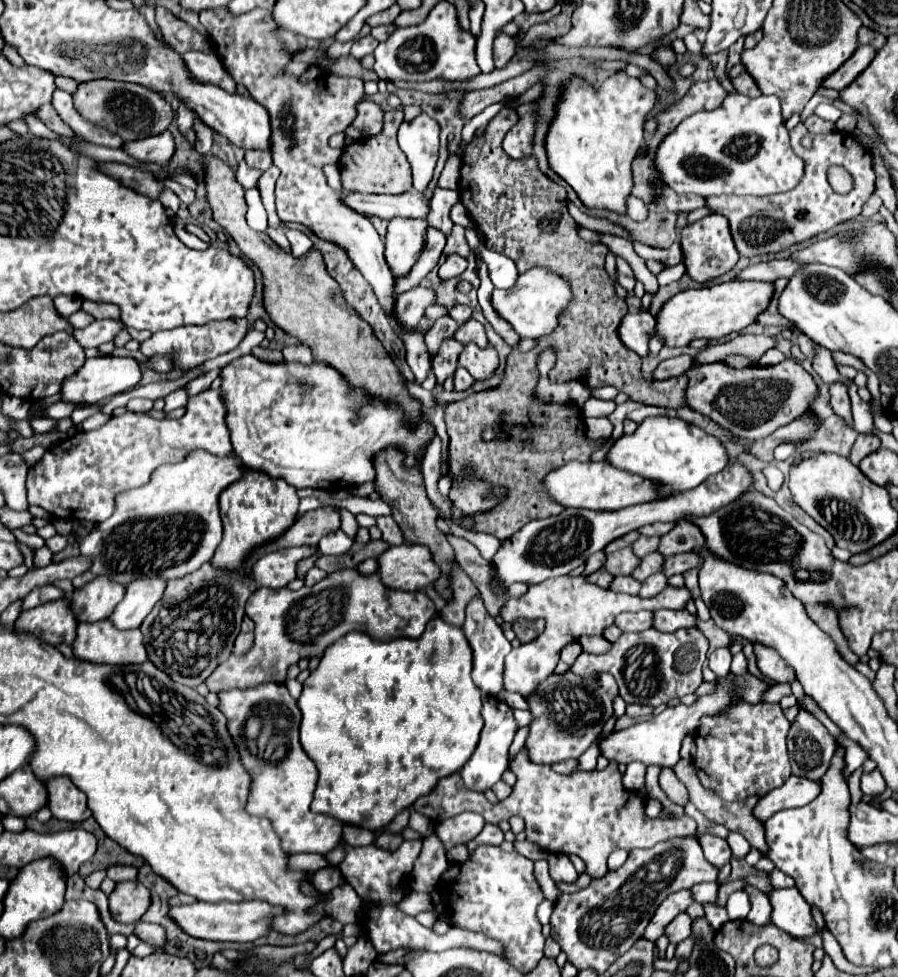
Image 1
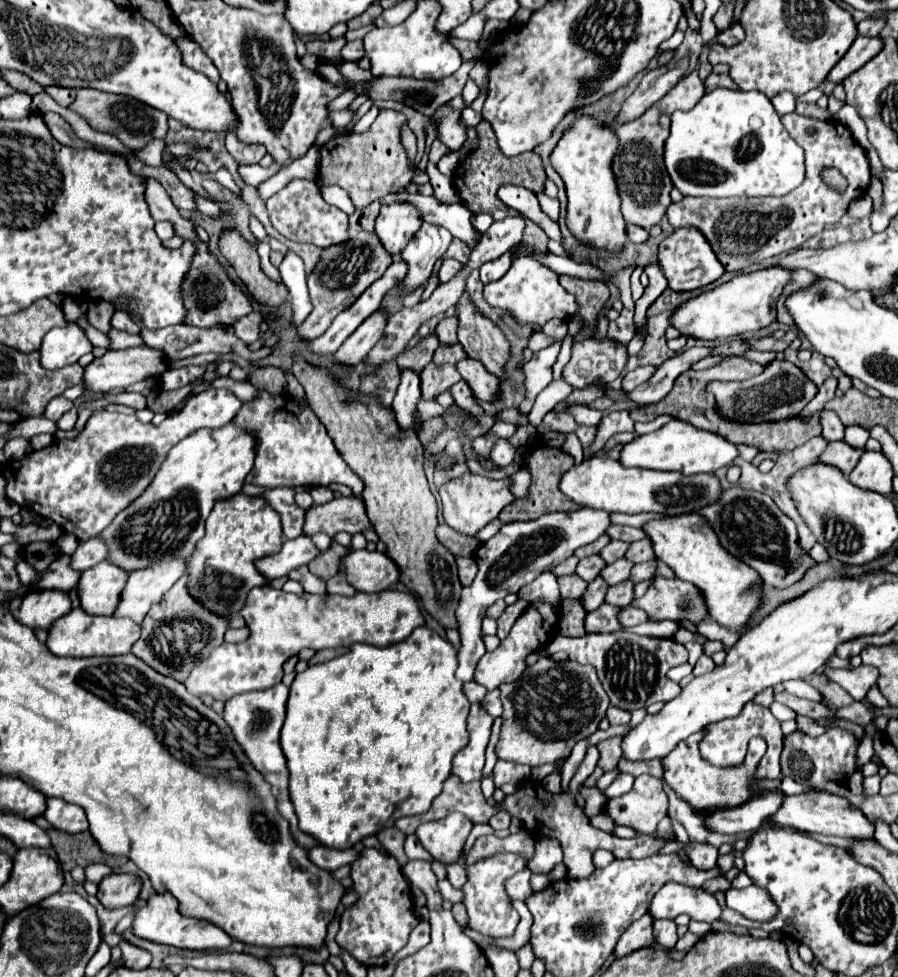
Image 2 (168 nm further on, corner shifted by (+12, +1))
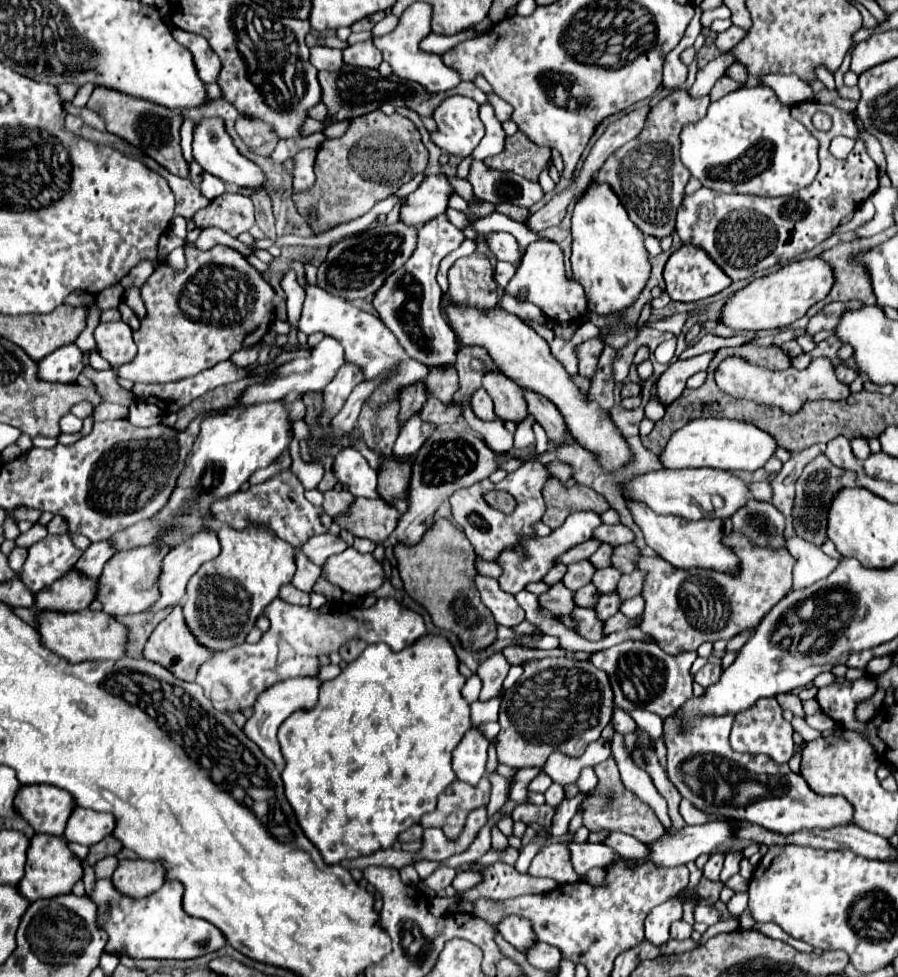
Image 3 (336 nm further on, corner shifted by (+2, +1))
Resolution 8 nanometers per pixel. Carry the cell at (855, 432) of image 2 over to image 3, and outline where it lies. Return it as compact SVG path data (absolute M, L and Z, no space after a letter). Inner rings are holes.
M862 437L852 439L852 451L854 451L854 455L856 455L858 459L866 459L866 457L870 455L868 443L866 443L866 439L862 439Z

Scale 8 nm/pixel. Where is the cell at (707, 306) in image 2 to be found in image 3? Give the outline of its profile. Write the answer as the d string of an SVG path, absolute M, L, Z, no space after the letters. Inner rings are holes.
M814 257L814 259L792 261L776 273L754 279L750 285L728 297L722 309L722 321L736 331L784 329L792 325L796 319L804 317L814 303L822 301L830 293L832 285L834 285L834 269L824 259Z

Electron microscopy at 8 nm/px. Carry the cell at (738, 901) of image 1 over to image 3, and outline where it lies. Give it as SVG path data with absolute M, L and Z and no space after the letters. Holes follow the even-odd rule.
M734 893L732 899L726 903L726 909L732 917L738 917L748 907L748 893Z

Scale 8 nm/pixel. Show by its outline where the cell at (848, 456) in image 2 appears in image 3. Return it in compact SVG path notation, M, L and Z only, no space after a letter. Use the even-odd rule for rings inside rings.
M818 455L814 461L810 461L804 467L804 473L796 481L796 497L794 497L794 531L798 537L812 545L822 545L826 541L826 527L828 527L828 509L830 509L830 499L840 491L840 487L854 487L854 473L842 471L834 467L826 455Z

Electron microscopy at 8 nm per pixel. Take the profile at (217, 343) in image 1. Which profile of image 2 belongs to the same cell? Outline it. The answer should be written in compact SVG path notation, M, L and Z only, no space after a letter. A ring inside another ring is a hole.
M112 329L108 333L112 345L110 349L128 349L128 347L136 347L136 345L144 345L144 339L140 335L130 335L130 333L124 333L124 331L116 331Z

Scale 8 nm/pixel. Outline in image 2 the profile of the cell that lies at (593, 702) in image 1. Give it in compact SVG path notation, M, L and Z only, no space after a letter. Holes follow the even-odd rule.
M546 657L528 667L516 683L504 683L500 693L504 723L496 755L504 761L530 767L566 759L580 739L598 729L598 723L610 705L592 665L580 665L574 661L556 663Z

